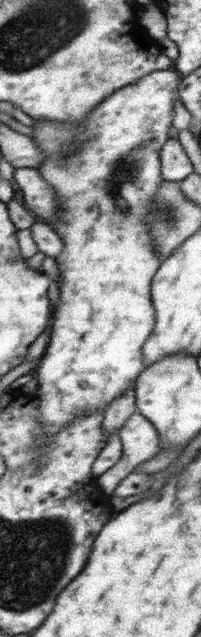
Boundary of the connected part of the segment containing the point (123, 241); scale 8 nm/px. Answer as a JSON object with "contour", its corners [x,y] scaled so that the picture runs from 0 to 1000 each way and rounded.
{"contour":[[[856,105],[836,110],[766,111],[682,130],[617,133],[607,140],[567,144],[562,149],[537,149],[517,159],[498,159],[428,181],[428,187],[408,193],[388,193],[378,203],[348,203],[348,196],[328,196],[328,203],[308,203],[308,209],[299,206],[269,206],[269,199],[249,206],[229,206],[229,190],[194,193],[199,187],[179,187],[169,198],[159,198],[169,207],[179,207],[164,221],[219,239],[219,253],[209,253],[199,262],[179,262],[179,267],[209,273],[209,278],[239,289],[259,289],[269,301],[279,301],[279,320],[299,323],[289,344],[269,344],[259,350],[239,344],[229,350],[279,361],[279,366],[308,374],[308,380],[318,380],[308,397],[274,405],[303,441],[289,443],[299,457],[294,473],[284,479],[264,477],[254,493],[249,520],[239,523],[249,524],[249,535],[239,535],[229,551],[219,551],[209,560],[194,564],[164,584],[184,593],[179,615],[189,615],[189,628],[199,628],[199,636],[189,636],[189,641],[199,641],[199,695],[179,700],[189,700],[189,706],[209,706],[209,711],[219,711],[219,700],[239,694],[259,694],[259,684],[279,678],[299,678],[318,669],[338,669],[338,662],[378,659],[378,653],[448,650],[448,647],[478,647],[478,644],[527,645],[527,639],[537,639],[547,630],[577,626],[607,615],[637,614],[637,609],[657,608],[657,603],[672,603],[667,598],[677,598],[697,584],[721,579],[706,546],[736,527],[756,524],[766,509],[776,509],[776,495],[766,491],[766,482],[756,482],[751,446],[801,411],[796,403],[776,400],[766,378],[746,372],[746,353],[706,350],[706,342],[716,342],[716,333],[736,333],[736,323],[756,320],[756,314],[776,311],[776,301],[786,301],[796,286],[811,283],[796,259],[796,234],[846,218],[836,207],[871,182],[871,148],[886,143],[886,132],[900,122],[905,119]]]}

